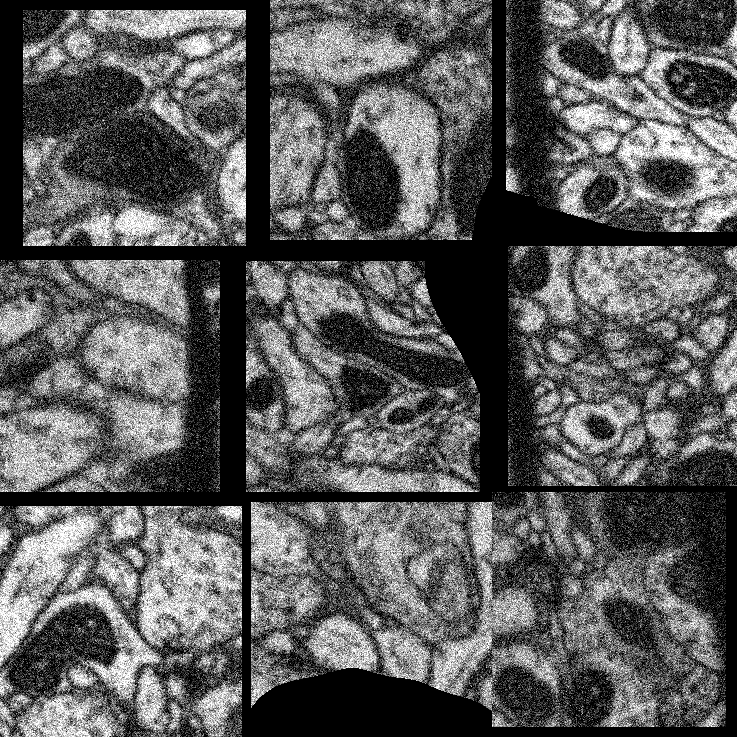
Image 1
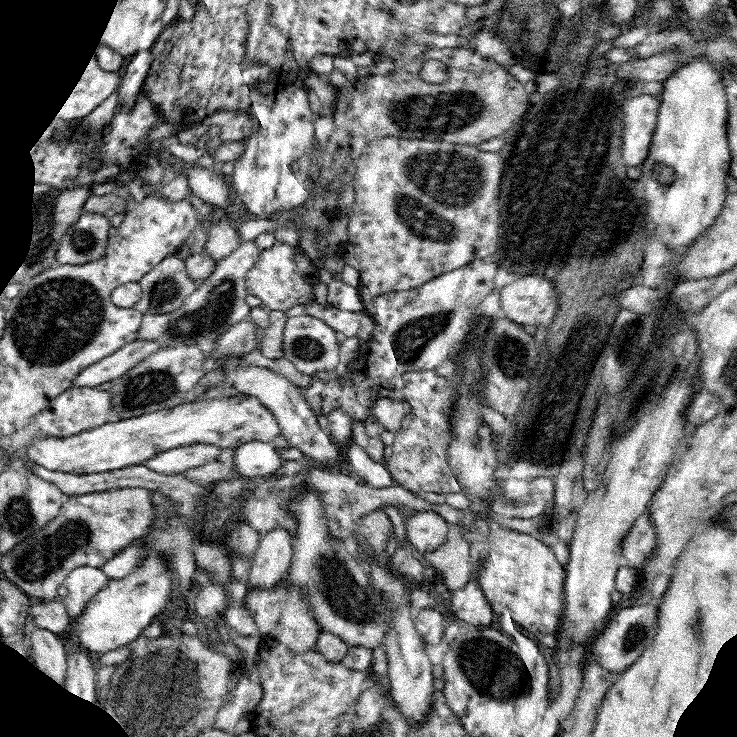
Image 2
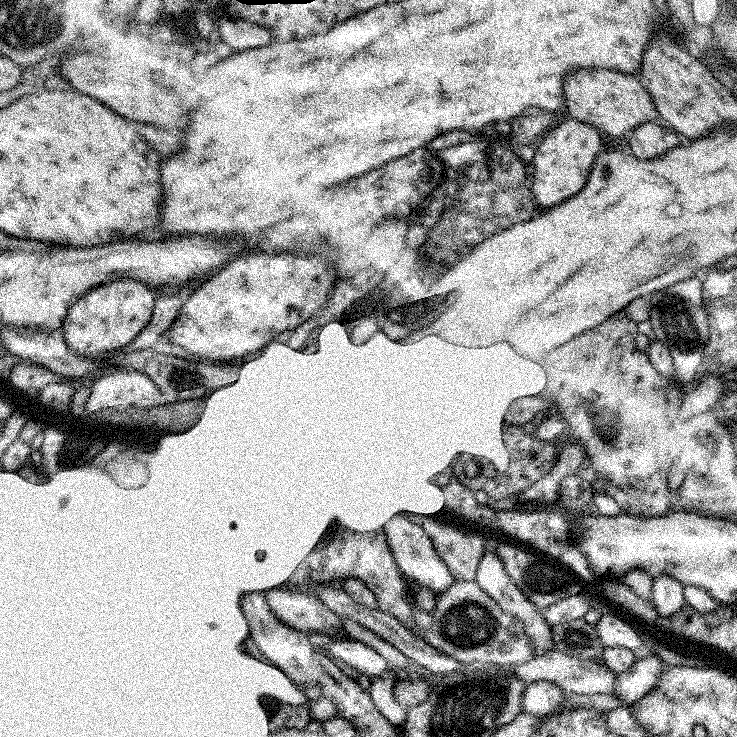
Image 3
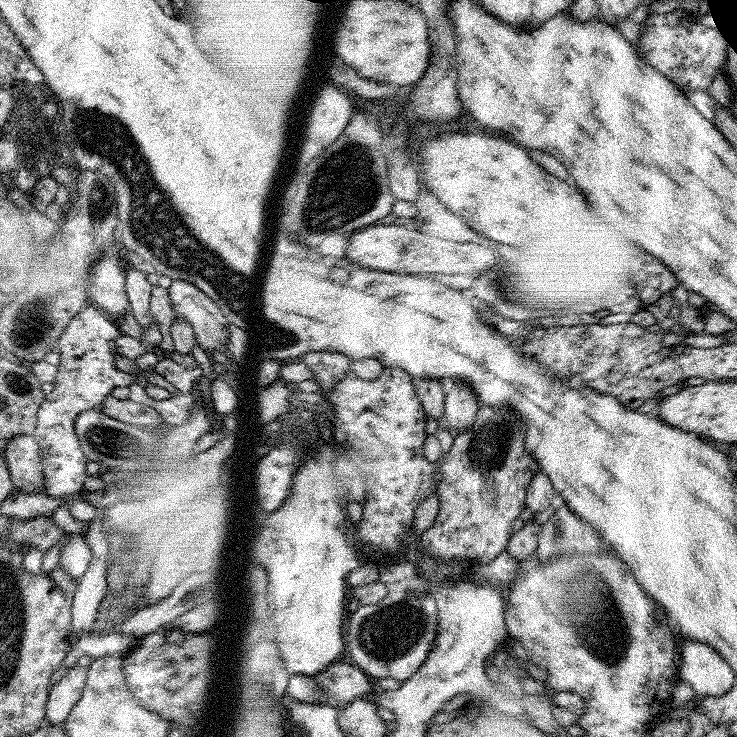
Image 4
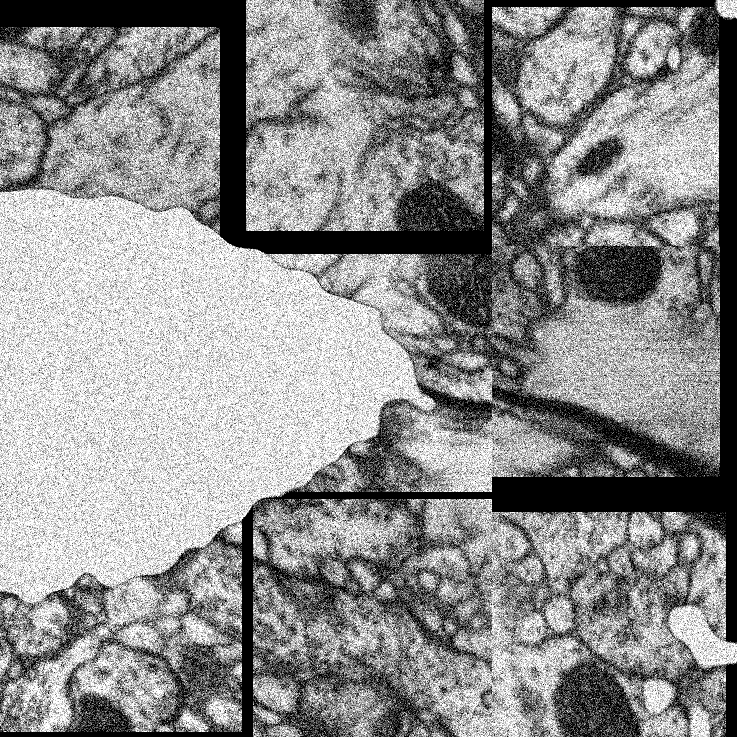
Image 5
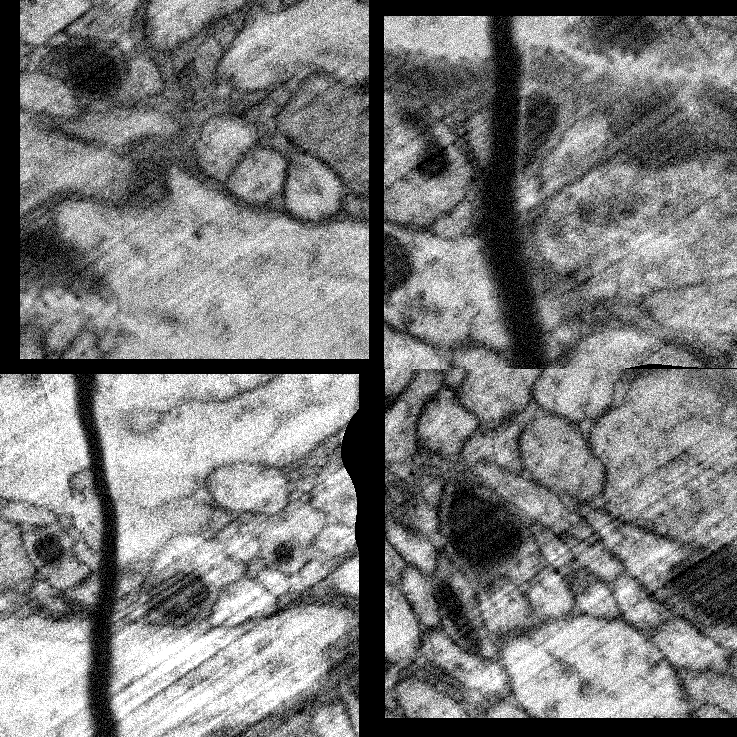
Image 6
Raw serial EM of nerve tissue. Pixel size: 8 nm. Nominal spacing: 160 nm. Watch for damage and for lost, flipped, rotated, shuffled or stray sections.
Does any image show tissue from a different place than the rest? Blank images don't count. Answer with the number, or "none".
6

